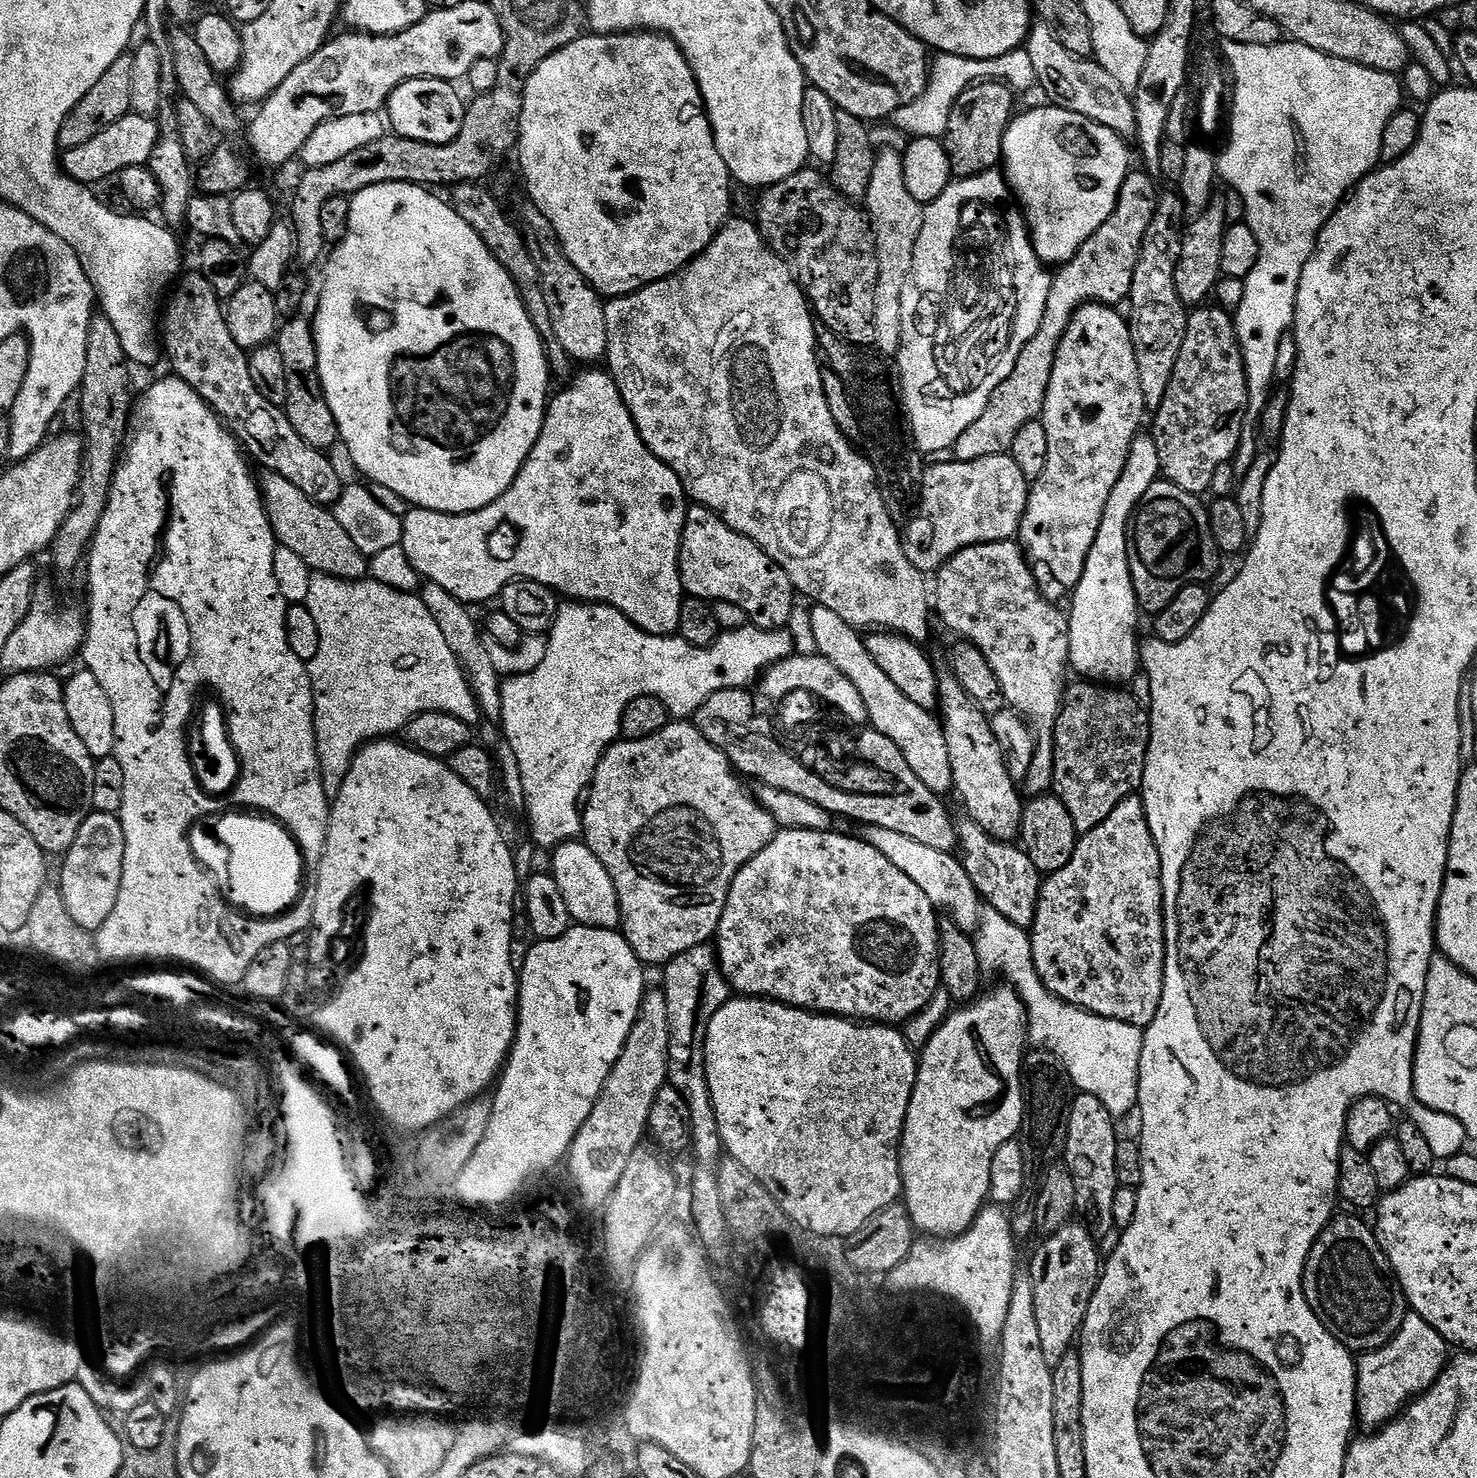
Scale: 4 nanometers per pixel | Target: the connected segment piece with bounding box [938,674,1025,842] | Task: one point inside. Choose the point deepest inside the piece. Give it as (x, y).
(980, 776)

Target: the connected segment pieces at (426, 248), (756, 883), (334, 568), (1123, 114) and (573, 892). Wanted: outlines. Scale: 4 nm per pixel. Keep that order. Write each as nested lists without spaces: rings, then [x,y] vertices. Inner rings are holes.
[[[379,184],[378,186],[370,186],[366,190],[357,192],[351,197],[352,205],[350,206],[348,233],[341,244],[335,245],[331,249],[330,259],[327,261],[327,264],[329,263],[328,273],[324,276],[324,289],[320,292],[320,305],[316,308],[314,331],[316,334],[316,349],[318,350],[318,374],[322,382],[324,397],[330,406],[330,414],[334,414],[334,422],[340,431],[339,443],[342,445],[342,448],[344,444],[349,458],[352,459],[353,466],[365,476],[365,478],[363,477],[365,481],[373,480],[374,483],[372,484],[376,488],[394,490],[394,494],[401,496],[410,506],[434,510],[435,512],[451,512],[453,514],[457,512],[477,512],[480,508],[485,508],[490,502],[497,500],[512,485],[514,478],[518,478],[518,474],[522,470],[522,466],[526,462],[530,450],[534,450],[534,446],[538,442],[538,434],[542,434],[544,418],[548,415],[548,405],[550,403],[548,380],[550,381],[550,369],[548,366],[548,355],[544,352],[545,341],[538,334],[538,330],[534,326],[534,322],[530,318],[530,314],[526,310],[526,306],[522,302],[522,298],[510,278],[510,274],[506,274],[506,270],[502,270],[498,258],[494,258],[494,254],[490,254],[490,250],[486,250],[486,242],[482,242],[482,238],[478,238],[478,234],[474,234],[474,230],[470,230],[470,226],[466,221],[452,209],[451,203],[447,199],[439,200],[432,192],[435,191],[418,184]]]
[[[789,828],[777,831],[776,836],[762,851],[754,854],[742,870],[732,879],[730,894],[726,898],[726,910],[722,910],[722,918],[718,922],[718,930],[714,937],[716,957],[720,959],[720,970],[728,979],[728,987],[733,993],[740,996],[755,996],[766,1000],[779,1000],[782,1004],[789,1004],[792,1008],[805,1008],[807,1012],[819,1012],[829,1016],[847,1016],[857,1022],[871,1022],[873,1024],[903,1025],[915,1012],[924,1007],[924,1003],[941,987],[940,982],[940,925],[936,920],[938,910],[874,846],[870,846],[863,838],[856,840],[852,836],[843,836],[837,830],[815,832],[814,830],[790,830]]]
[[[265,471],[263,475],[262,484],[266,489],[264,502],[279,547],[294,550],[313,572],[321,572],[339,580],[362,580],[369,575],[369,557],[355,546],[354,538],[342,530],[331,507],[306,498],[306,494],[302,494],[294,482],[286,482],[282,474]]]
[[[1043,22],[1033,23],[1032,31],[1029,32],[1026,41],[1026,59],[1034,66],[1037,75],[1037,82],[1046,90],[1050,96],[1052,105],[1070,110],[1074,114],[1082,114],[1082,118],[1090,118],[1110,130],[1114,134],[1125,138],[1132,138],[1136,135],[1136,115],[1132,105],[1132,97],[1118,81],[1102,66],[1096,63],[1095,59],[1075,56],[1054,38],[1054,30]]]
[[[571,840],[551,849],[552,868],[550,874],[558,882],[558,890],[562,890],[562,898],[570,910],[573,921],[585,928],[620,928],[620,903],[618,890],[614,890],[614,878],[598,862],[598,854],[590,850],[580,840]]]

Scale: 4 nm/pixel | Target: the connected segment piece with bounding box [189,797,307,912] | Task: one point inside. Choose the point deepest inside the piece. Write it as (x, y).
(264, 871)

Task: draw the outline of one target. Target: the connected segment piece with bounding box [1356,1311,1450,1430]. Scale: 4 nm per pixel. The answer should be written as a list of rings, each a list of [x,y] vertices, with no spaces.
[[[1409,1311],[1404,1317],[1402,1326],[1398,1334],[1386,1346],[1382,1346],[1373,1352],[1363,1353],[1356,1360],[1356,1414],[1359,1423],[1365,1424],[1365,1429],[1376,1430],[1388,1423],[1389,1420],[1395,1420],[1416,1397],[1429,1392],[1434,1386],[1434,1382],[1444,1373],[1444,1369],[1450,1359],[1450,1345],[1416,1312]]]

